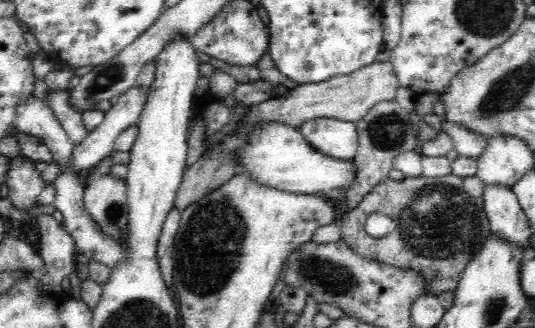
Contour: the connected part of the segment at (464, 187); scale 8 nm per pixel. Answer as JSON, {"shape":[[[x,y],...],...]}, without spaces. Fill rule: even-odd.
{"shape":[[[451,173],[435,178],[385,178],[342,216],[341,236],[362,258],[397,269],[416,270],[428,282],[431,295],[454,291],[462,270],[491,234],[483,191],[484,184],[476,176],[463,178]],[[371,213],[383,213],[392,218],[396,222],[395,230],[383,238],[371,238],[364,227]]]}

